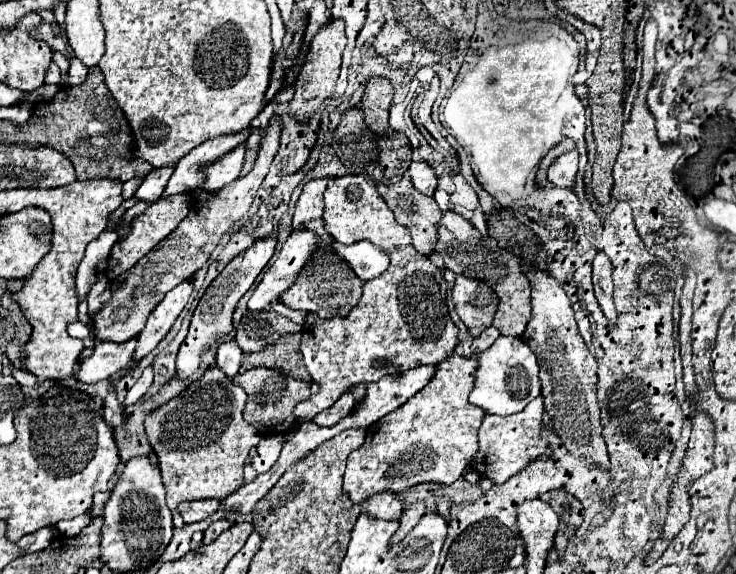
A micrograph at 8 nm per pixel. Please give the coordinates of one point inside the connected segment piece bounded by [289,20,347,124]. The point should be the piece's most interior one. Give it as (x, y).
(319, 73)

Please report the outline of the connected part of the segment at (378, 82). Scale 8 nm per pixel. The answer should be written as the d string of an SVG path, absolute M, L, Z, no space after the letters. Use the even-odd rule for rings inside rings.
M371 78L367 82L359 108L365 114L367 128L377 136L387 136L389 134L387 118L389 118L391 100L393 100L393 88L391 88L389 80Z

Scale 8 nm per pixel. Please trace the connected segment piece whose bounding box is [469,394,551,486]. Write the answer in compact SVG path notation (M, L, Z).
M539 394L517 414L511 414L511 416L485 414L483 424L477 434L479 436L479 450L477 450L475 458L469 462L469 468L479 472L481 480L487 478L495 486L501 486L511 476L515 476L517 472L527 468L527 464L531 464L533 460L547 456L551 452L551 446L549 446L549 442L545 442L541 438L541 432L545 430L543 412L545 412L543 410L543 396Z

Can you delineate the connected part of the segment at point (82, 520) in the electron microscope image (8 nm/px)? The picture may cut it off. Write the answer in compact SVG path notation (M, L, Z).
M87 510L87 514L79 514L77 518L73 518L73 520L63 520L63 522L59 522L59 526L57 526L57 530L61 532L61 534L65 534L65 536L75 536L75 534L79 534L85 526L89 526L89 522L93 520L93 514L91 514L91 510Z

